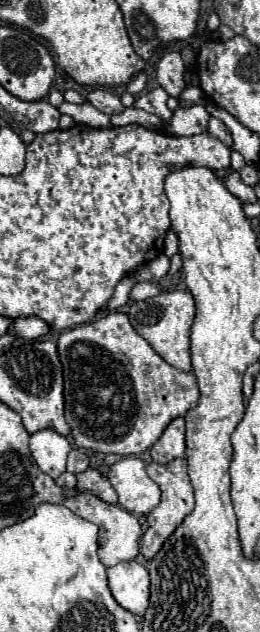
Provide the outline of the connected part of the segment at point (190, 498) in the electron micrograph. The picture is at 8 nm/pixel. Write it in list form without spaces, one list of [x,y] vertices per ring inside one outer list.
[[[176,459],[176,461],[170,461],[166,465],[158,465],[158,463],[150,463],[146,465],[146,473],[150,475],[150,479],[160,487],[162,491],[162,499],[160,499],[160,505],[156,505],[148,515],[146,515],[146,523],[148,523],[148,529],[144,531],[142,535],[142,541],[140,541],[140,553],[146,561],[150,561],[162,547],[162,543],[174,533],[174,529],[184,521],[184,517],[194,509],[194,489],[192,489],[192,483],[190,483],[190,477],[188,477],[188,469],[186,469],[186,459]]]

